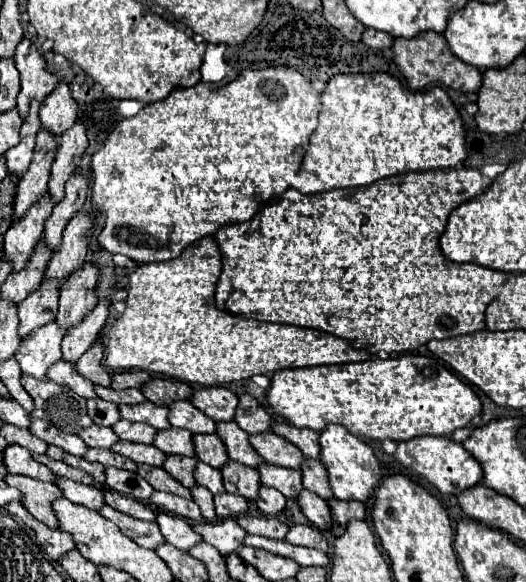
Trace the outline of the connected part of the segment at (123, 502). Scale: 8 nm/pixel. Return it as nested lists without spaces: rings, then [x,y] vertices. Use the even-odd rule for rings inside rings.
[[[103,488],[103,498],[105,498],[105,502],[107,502],[111,508],[115,508],[115,510],[119,510],[119,512],[123,512],[123,514],[129,514],[129,516],[139,518],[139,520],[149,520],[149,522],[155,520],[155,510],[151,510],[151,508],[149,508],[147,504],[143,504],[143,502],[137,502],[137,500],[133,500],[133,498],[127,498],[127,496],[123,496],[123,494],[117,494],[117,492],[109,490],[109,488]]]

